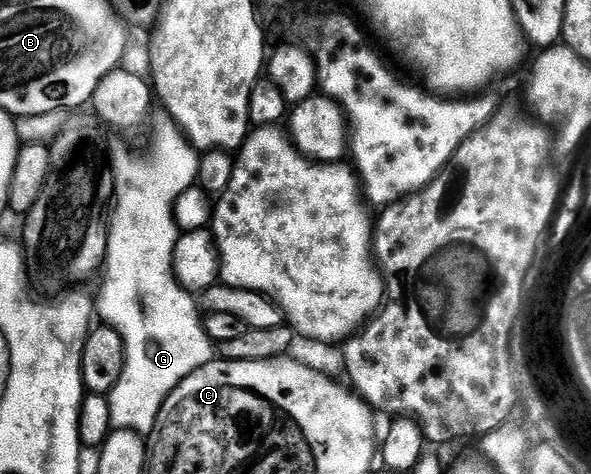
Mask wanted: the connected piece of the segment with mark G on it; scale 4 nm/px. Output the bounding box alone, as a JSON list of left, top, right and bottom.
[98,124,214,435]

